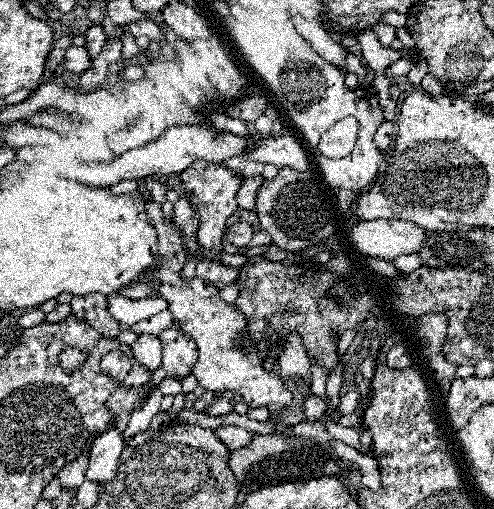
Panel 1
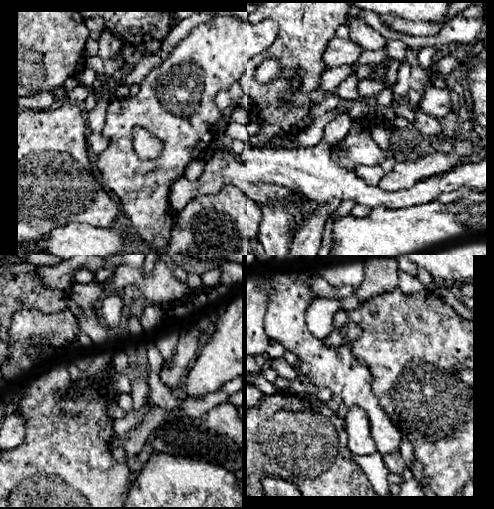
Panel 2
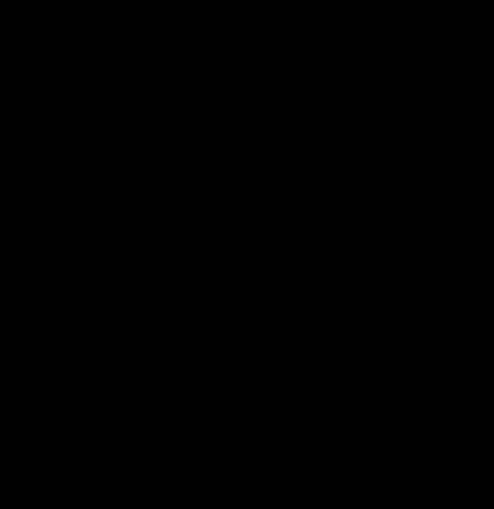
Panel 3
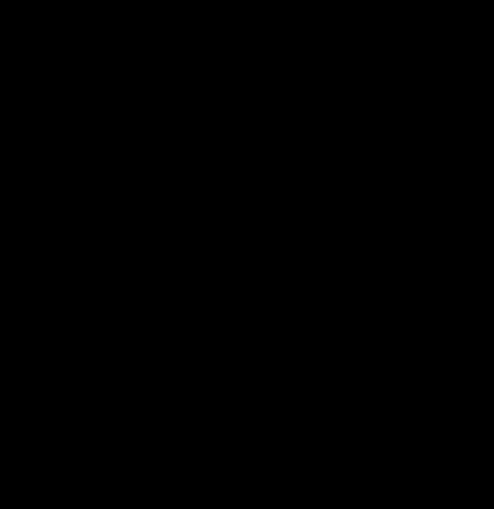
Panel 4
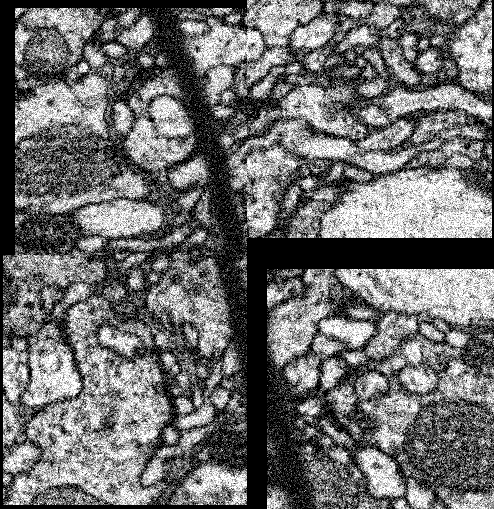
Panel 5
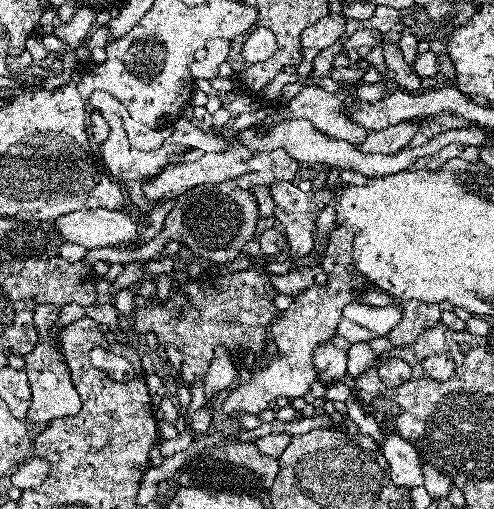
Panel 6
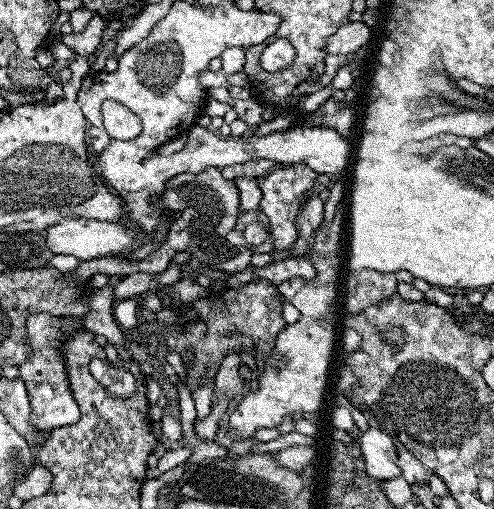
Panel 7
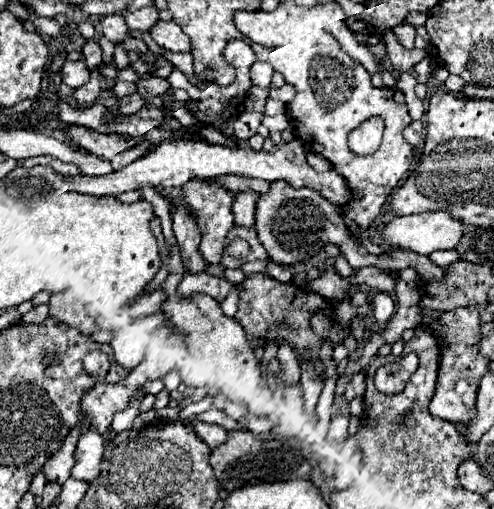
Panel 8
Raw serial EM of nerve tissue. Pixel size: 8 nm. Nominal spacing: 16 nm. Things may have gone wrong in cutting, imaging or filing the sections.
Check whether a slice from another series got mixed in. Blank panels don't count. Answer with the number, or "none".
none

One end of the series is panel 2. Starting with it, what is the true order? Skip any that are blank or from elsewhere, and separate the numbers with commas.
2, 8, 7, 1, 6, 5

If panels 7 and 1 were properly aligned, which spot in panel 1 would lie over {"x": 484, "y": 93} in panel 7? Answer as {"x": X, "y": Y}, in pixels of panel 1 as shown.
{"x": 5, "y": 102}

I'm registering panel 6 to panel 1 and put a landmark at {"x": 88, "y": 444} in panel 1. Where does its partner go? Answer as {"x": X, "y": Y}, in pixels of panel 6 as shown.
{"x": 420, "y": 450}

